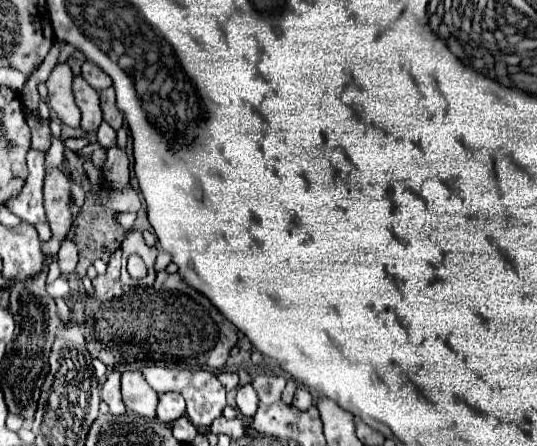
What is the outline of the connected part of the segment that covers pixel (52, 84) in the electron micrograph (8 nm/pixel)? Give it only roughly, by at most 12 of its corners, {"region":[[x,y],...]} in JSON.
{"region":[[55,65],[47,79],[47,103],[69,127],[79,127],[73,73]]}

